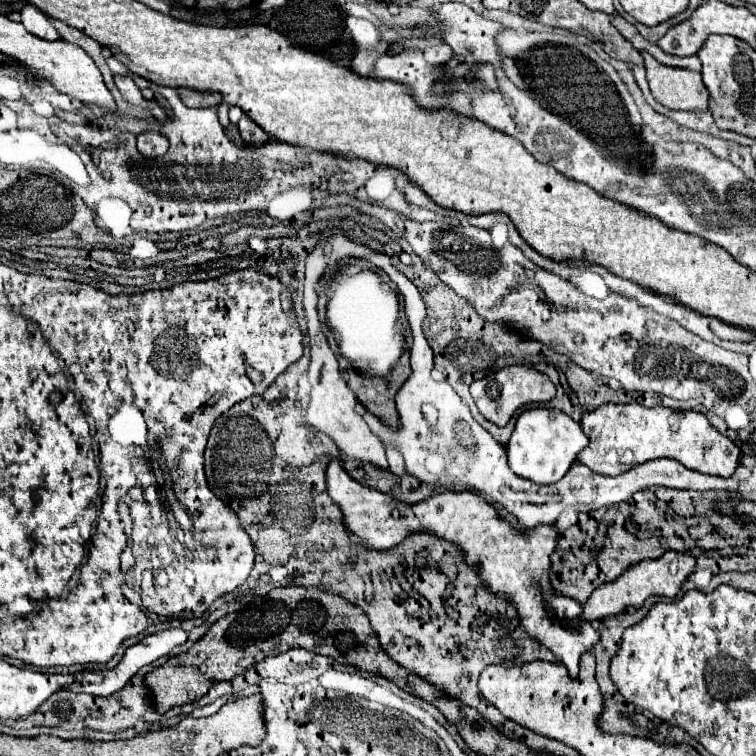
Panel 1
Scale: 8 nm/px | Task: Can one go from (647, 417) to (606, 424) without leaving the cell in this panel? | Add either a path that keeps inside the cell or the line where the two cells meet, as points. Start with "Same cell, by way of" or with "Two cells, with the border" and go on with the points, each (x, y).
Same cell, by way of (651, 426), (621, 430)

